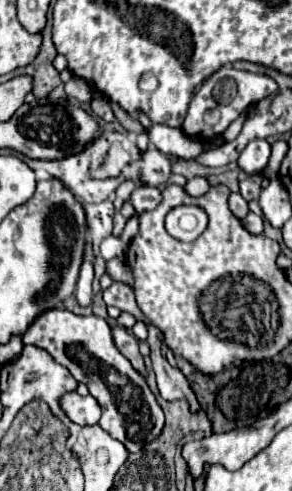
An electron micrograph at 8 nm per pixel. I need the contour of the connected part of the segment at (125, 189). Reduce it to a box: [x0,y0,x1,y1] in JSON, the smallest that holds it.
[113,180,137,210]

